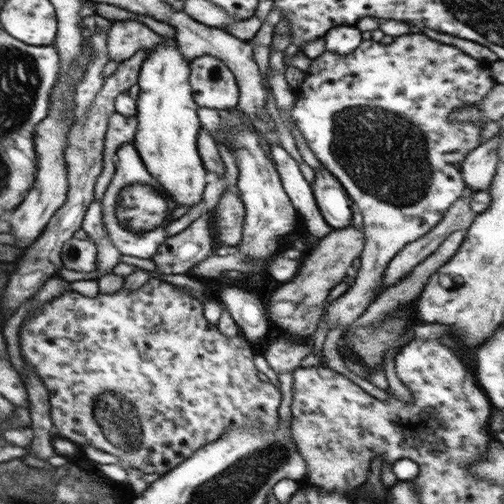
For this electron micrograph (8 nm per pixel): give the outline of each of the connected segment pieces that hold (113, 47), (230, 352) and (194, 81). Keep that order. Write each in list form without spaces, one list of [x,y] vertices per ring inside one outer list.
[[[138,19],[113,21],[107,31],[107,53],[111,60],[119,63],[137,50],[157,48],[161,42],[165,42],[165,38]]]
[[[150,277],[146,284],[138,290],[120,289],[113,294],[98,293],[96,297],[86,297],[76,291],[68,290],[53,298],[50,302],[41,304],[24,319],[20,328],[20,352],[28,368],[34,368],[36,374],[48,390],[50,417],[55,426],[56,434],[75,442],[81,447],[94,446],[102,452],[116,456],[122,466],[129,466],[145,474],[158,473],[166,475],[170,470],[182,465],[183,460],[190,458],[200,447],[216,442],[231,428],[251,426],[265,428],[273,432],[279,421],[278,409],[282,394],[270,382],[262,382],[254,366],[254,350],[241,336],[226,338],[217,325],[212,324],[205,316],[203,303],[186,293],[182,287],[177,287],[161,279]]]
[[[204,54],[189,61],[189,83],[194,102],[202,108],[230,110],[240,98],[233,72],[216,56]]]

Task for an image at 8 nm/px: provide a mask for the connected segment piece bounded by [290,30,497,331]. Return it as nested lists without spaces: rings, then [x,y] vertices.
[[[418,30],[397,36],[390,44],[363,40],[350,54],[326,50],[311,60],[301,88],[296,90],[297,101],[290,118],[316,158],[330,169],[356,204],[362,214],[365,234],[354,284],[325,307],[328,331],[337,324],[345,328],[365,314],[381,293],[383,276],[391,259],[408,243],[428,234],[442,220],[444,212],[466,192],[468,186],[461,175],[461,164],[482,141],[487,122],[457,122],[449,120],[449,114],[462,107],[479,105],[497,84],[488,65],[450,42],[431,39]]]

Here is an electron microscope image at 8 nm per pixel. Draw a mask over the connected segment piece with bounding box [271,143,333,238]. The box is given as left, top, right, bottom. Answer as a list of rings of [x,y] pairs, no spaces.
[[[280,143],[271,146],[278,178],[282,181],[285,193],[289,196],[298,215],[304,220],[308,234],[319,238],[330,234],[333,228],[324,220],[318,208],[313,188],[310,182],[304,179],[298,163],[282,147]]]

